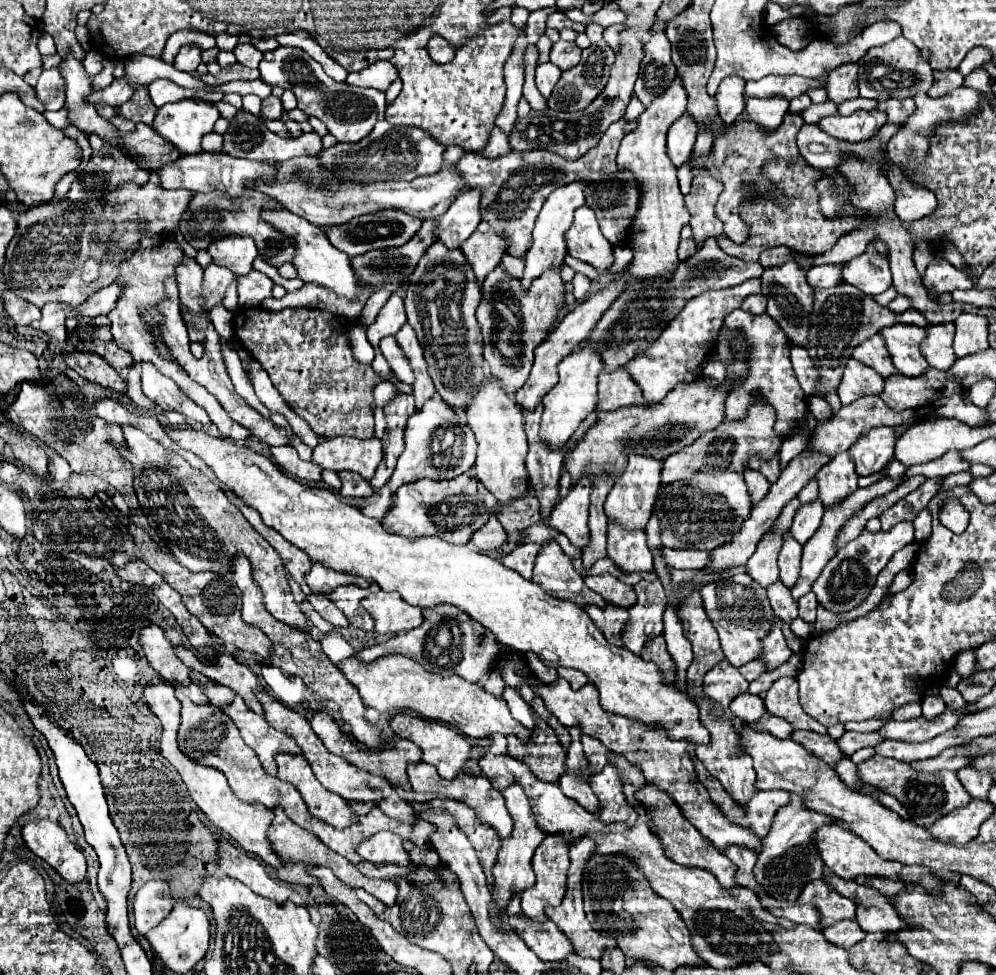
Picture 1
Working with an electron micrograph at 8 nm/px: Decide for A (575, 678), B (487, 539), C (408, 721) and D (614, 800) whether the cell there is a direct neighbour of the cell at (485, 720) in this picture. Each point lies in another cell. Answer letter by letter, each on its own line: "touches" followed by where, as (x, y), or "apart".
A: apart
B: apart
C: touches (434, 720)
D: apart

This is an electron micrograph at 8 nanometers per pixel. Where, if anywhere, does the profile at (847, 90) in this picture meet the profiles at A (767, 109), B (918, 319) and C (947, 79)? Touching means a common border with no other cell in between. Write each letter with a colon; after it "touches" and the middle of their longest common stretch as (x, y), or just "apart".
A: apart
B: apart
C: apart

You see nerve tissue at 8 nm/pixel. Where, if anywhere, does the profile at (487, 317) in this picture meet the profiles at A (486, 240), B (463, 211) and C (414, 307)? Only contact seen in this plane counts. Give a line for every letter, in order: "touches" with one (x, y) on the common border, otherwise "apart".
A: touches (490, 271)
B: apart
C: touches (480, 329)

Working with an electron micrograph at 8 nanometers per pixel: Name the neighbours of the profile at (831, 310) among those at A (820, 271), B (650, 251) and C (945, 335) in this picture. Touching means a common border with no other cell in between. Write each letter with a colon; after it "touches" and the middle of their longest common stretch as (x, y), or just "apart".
A: touches (828, 287)
B: apart
C: apart

